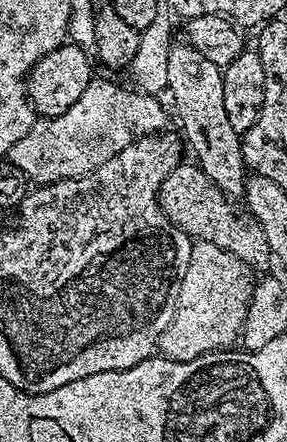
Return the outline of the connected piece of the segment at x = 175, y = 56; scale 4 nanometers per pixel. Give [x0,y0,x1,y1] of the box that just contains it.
[167,44,247,196]

